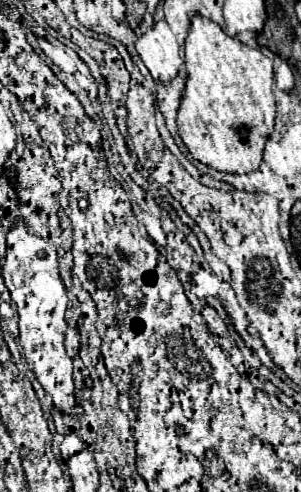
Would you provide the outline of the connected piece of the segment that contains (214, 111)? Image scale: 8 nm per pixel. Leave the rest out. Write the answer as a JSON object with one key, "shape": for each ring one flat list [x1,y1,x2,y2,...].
{"shape":[[192,17,190,31,184,39,184,63,188,77,184,81,184,93,176,115,176,129,182,137,192,159,216,169,230,173,250,173,262,163,262,149,272,133,276,117,274,101,274,65,272,59,262,55,258,49,240,43,230,37,218,23,208,17]]}

